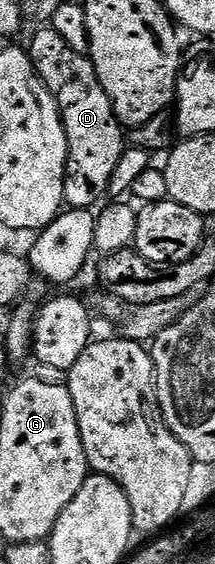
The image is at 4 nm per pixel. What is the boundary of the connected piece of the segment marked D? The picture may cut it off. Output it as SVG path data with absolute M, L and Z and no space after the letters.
M49 29L36 32L30 39L28 54L34 63L34 72L42 78L43 88L56 101L68 141L70 158L66 161L65 206L70 209L97 208L103 202L101 199L107 198L110 178L112 173L116 173L116 164L120 162L124 150L124 128L112 109L112 101L108 97L108 93L104 93L104 85L100 85L100 81L96 77L94 63L87 56L76 53L76 49L69 47L61 39L60 33Z

